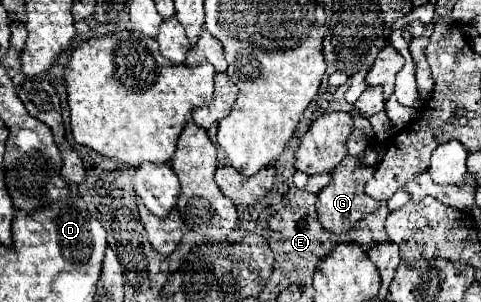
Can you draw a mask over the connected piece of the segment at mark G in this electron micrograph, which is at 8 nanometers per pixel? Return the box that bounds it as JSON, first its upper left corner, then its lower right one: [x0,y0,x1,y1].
[317,156,379,234]

